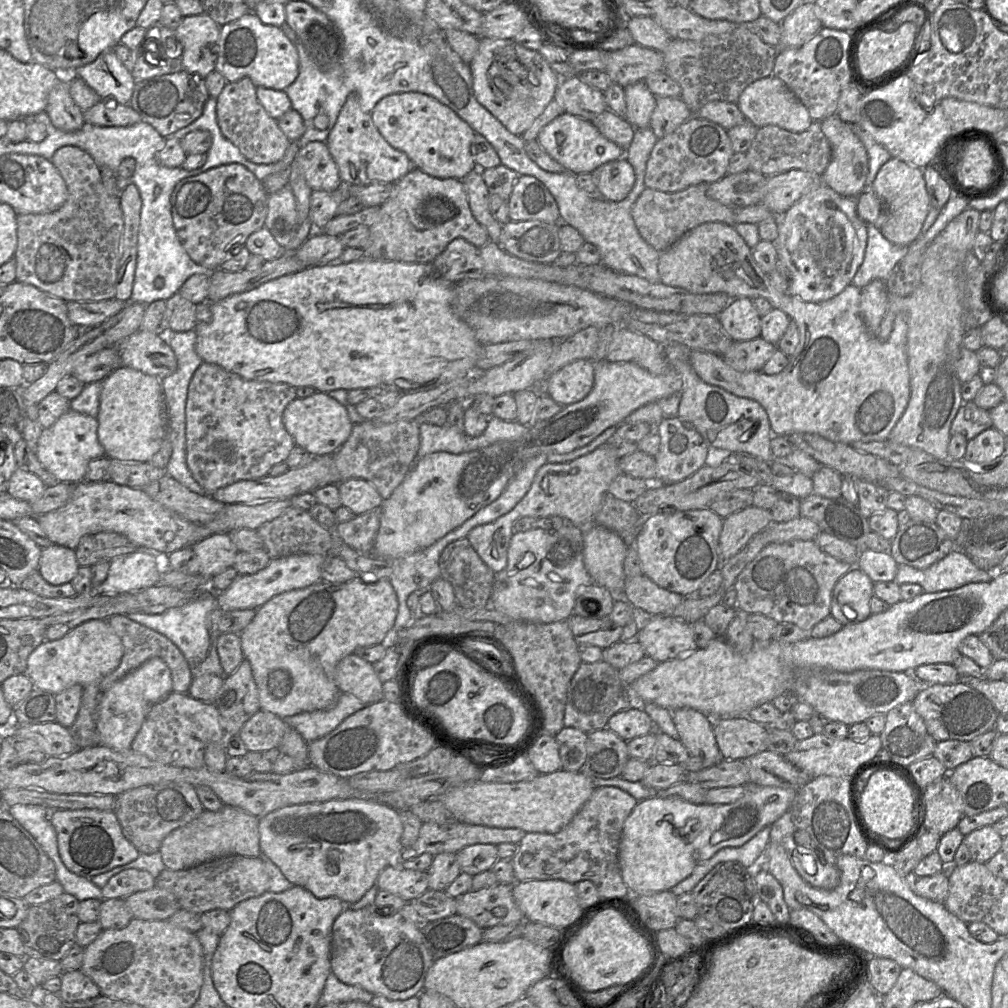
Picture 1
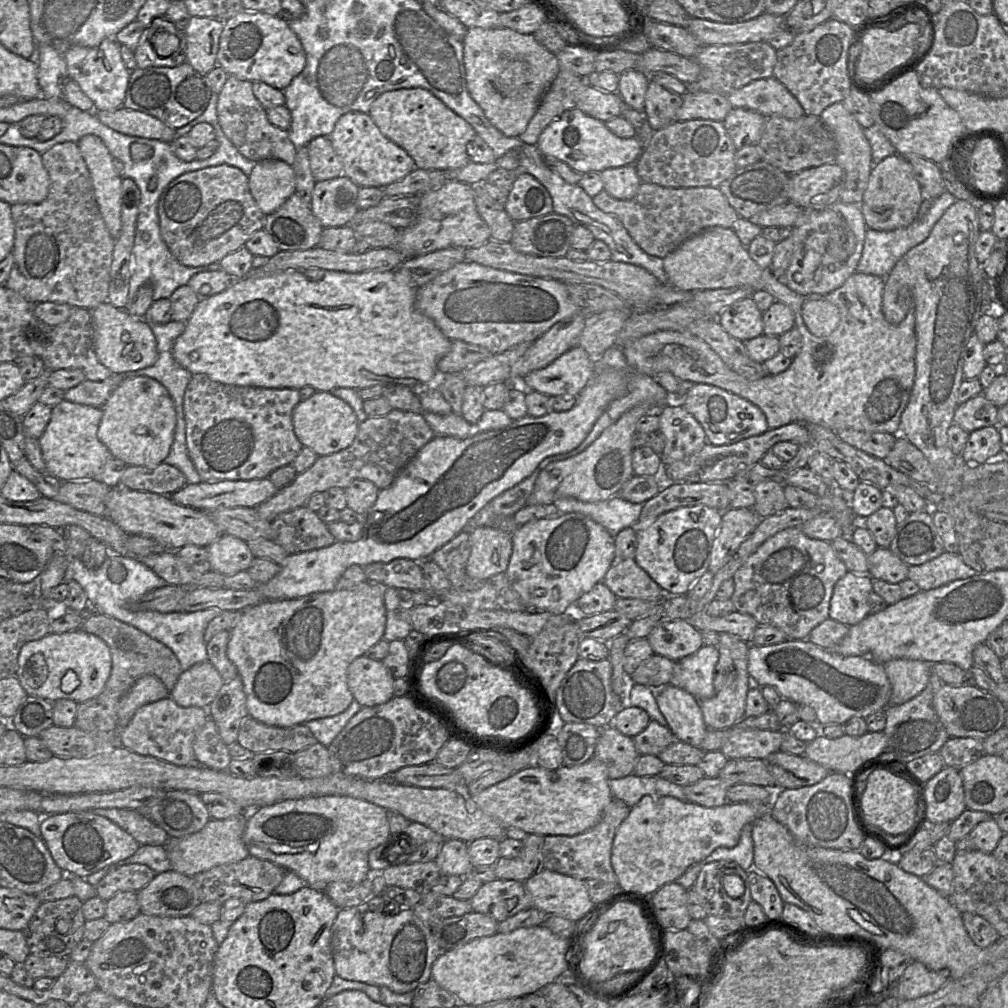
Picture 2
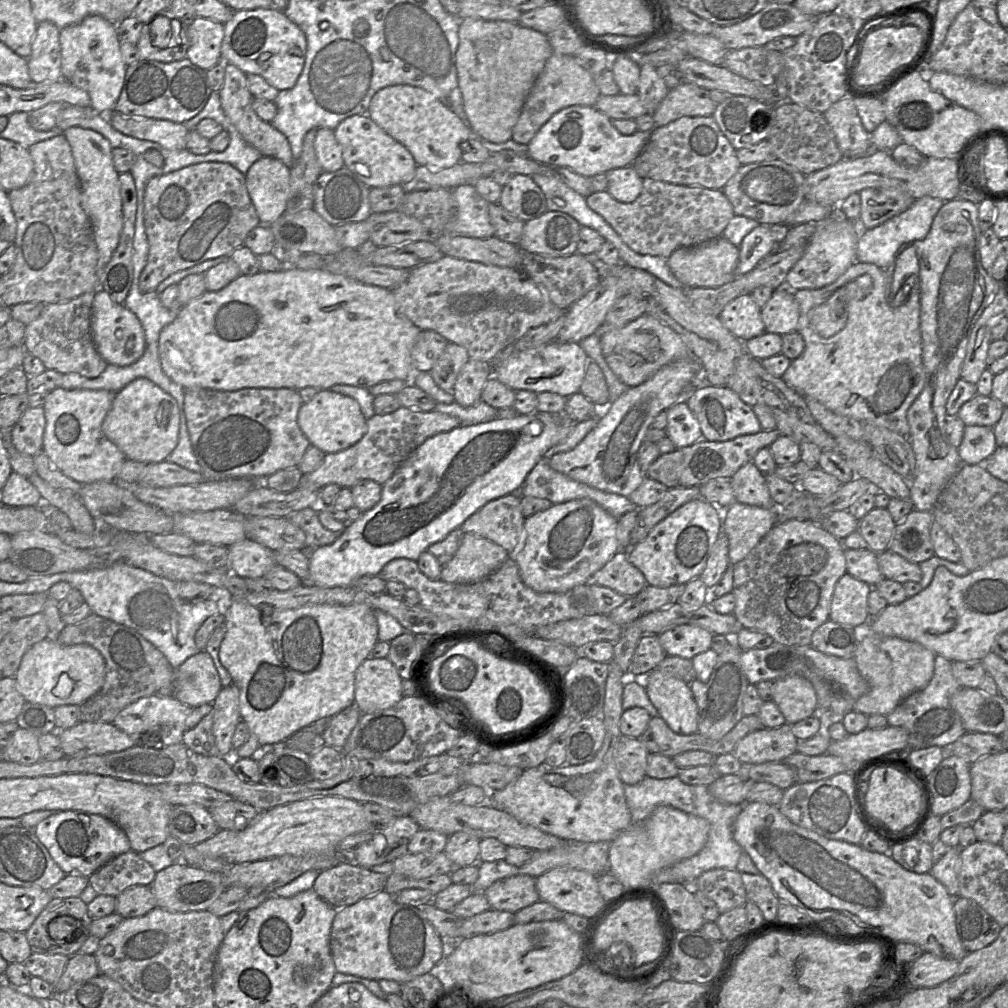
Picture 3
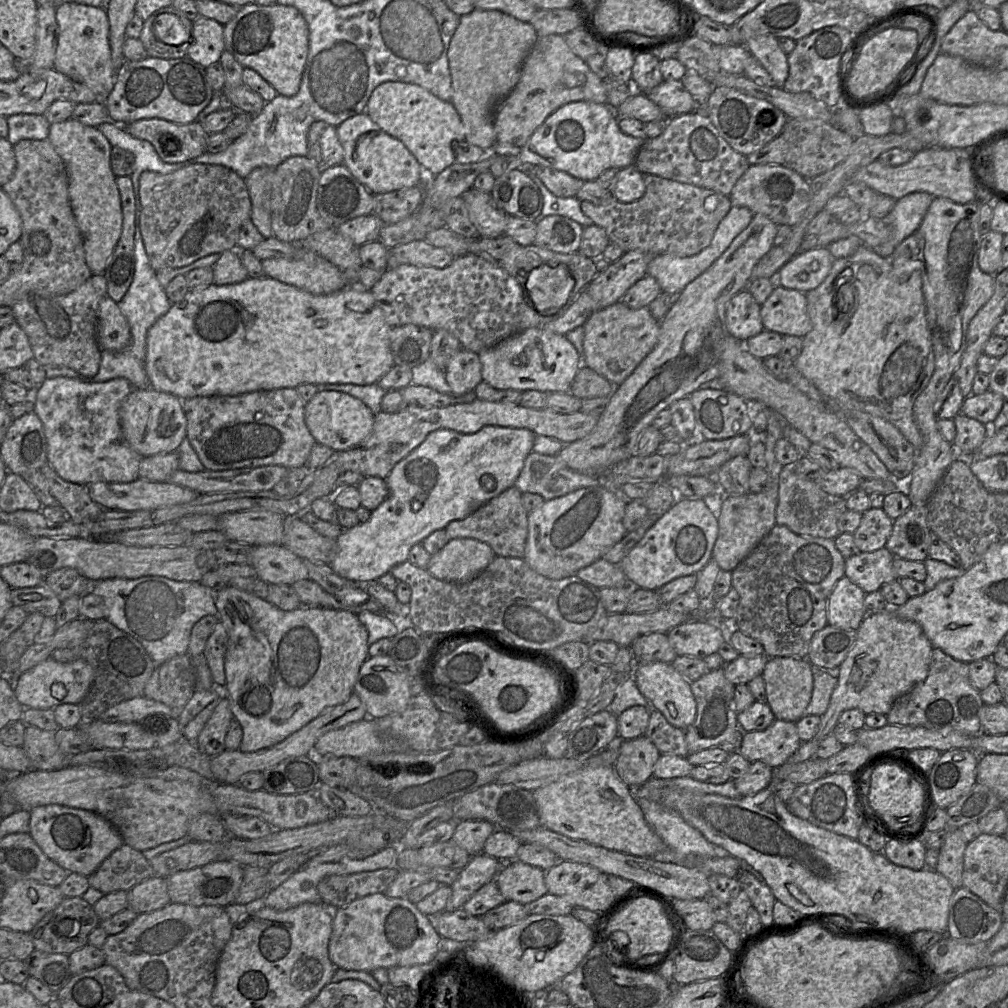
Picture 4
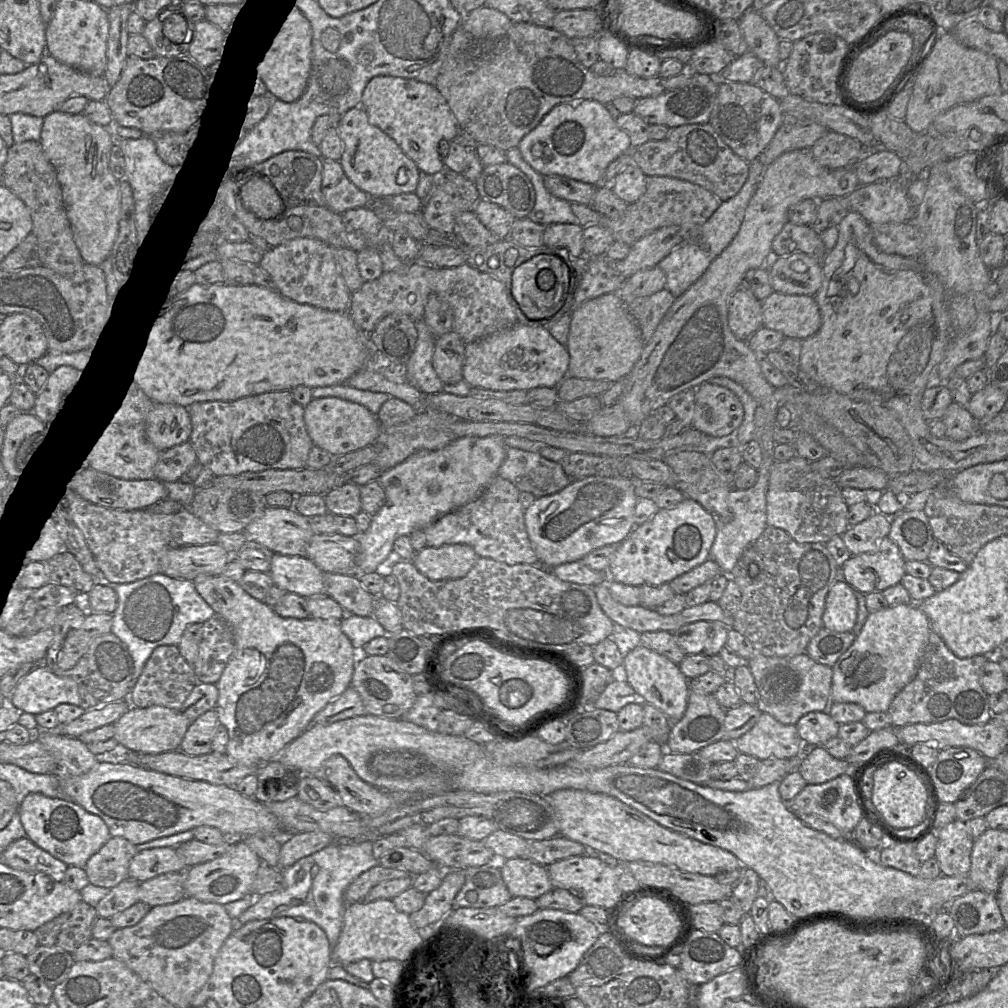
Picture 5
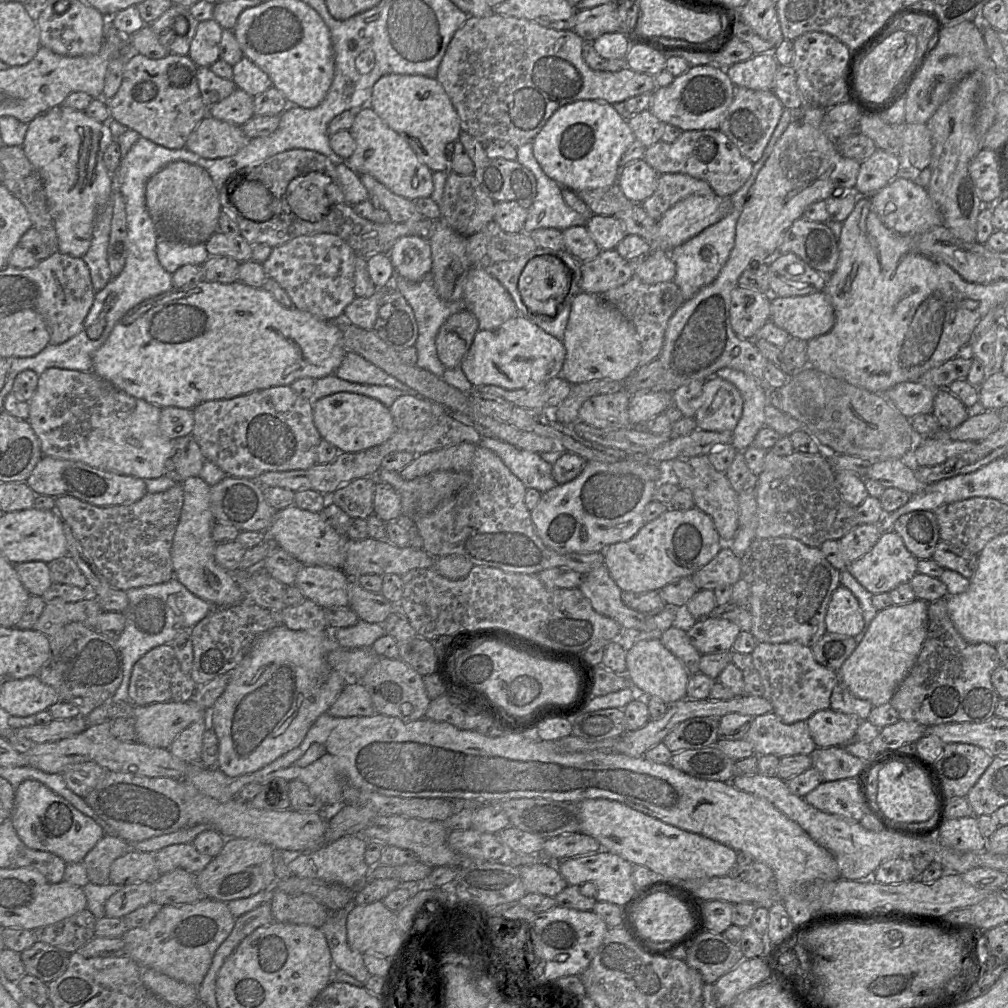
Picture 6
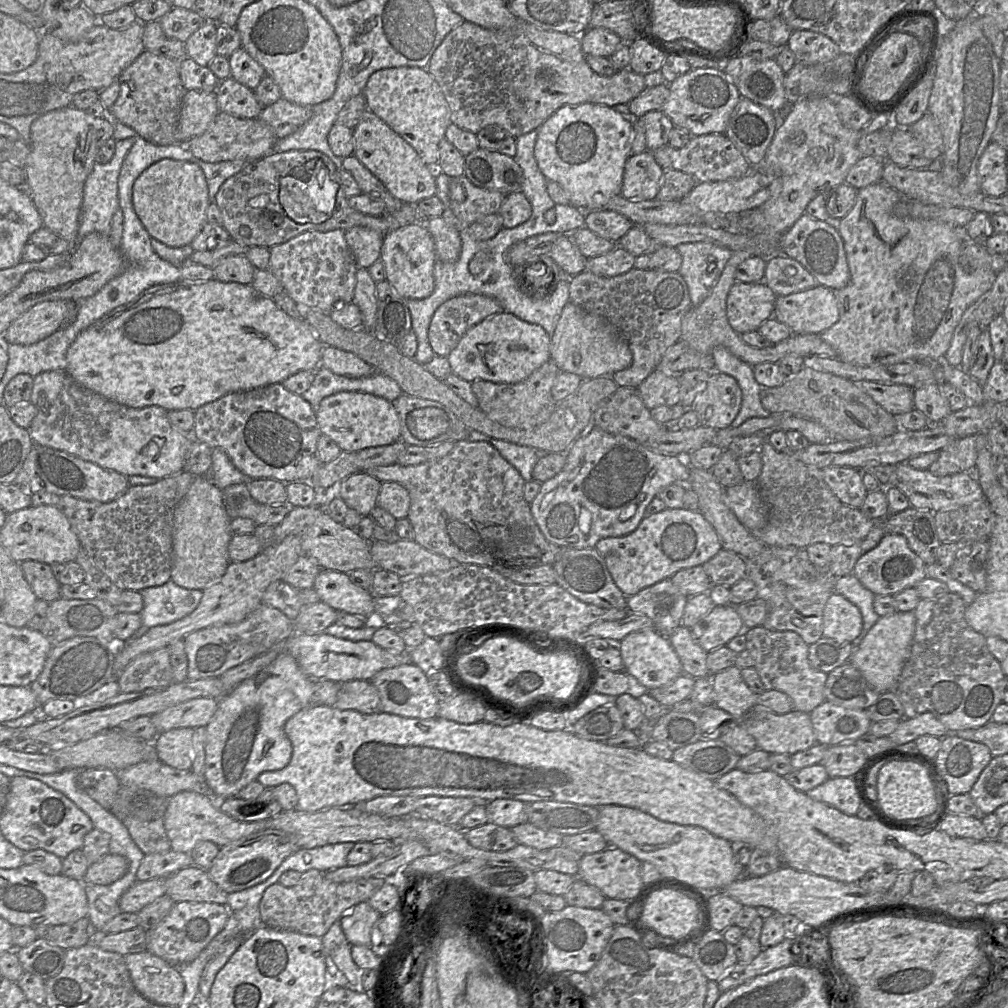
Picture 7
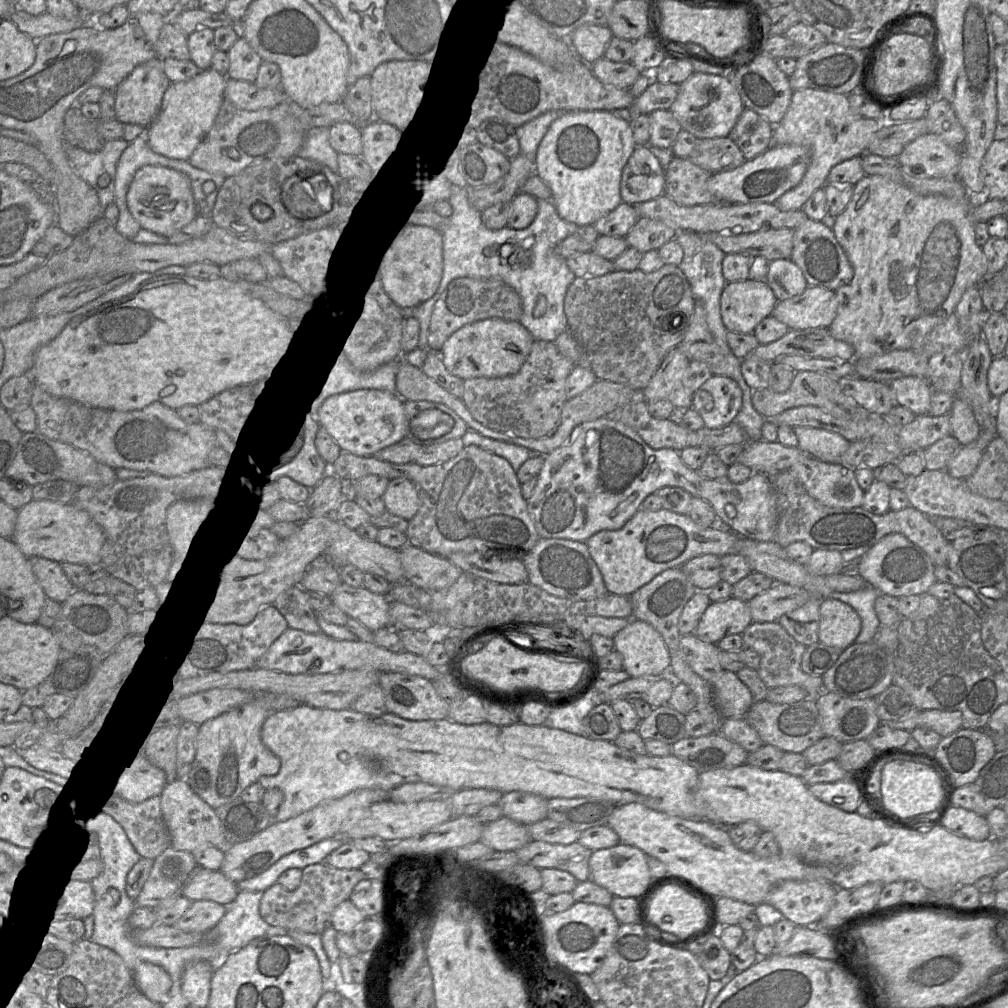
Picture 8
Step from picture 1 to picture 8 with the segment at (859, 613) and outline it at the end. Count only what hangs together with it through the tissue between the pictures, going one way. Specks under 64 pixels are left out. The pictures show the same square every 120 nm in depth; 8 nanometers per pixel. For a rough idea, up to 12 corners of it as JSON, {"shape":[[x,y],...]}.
{"shape":[[820,601],[819,642],[855,643],[861,619],[848,604]]}

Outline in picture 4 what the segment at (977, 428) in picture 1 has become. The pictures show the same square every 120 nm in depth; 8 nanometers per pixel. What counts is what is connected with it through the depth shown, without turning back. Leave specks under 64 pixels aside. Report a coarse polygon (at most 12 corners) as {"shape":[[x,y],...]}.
{"shape":[[989,389],[965,398],[961,413],[989,427],[1001,395]]}

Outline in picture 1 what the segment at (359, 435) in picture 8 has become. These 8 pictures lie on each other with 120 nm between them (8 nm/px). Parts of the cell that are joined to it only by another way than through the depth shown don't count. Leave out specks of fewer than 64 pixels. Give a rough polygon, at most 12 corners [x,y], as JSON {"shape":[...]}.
{"shape":[[323,392],[295,398],[282,420],[295,445],[333,455],[354,426]]}

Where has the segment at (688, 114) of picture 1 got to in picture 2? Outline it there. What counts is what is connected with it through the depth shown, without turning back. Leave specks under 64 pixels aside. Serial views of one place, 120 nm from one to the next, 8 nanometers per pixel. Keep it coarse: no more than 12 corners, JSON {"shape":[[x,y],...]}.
{"shape":[[649,80],[643,112],[653,131],[674,122],[681,95]]}

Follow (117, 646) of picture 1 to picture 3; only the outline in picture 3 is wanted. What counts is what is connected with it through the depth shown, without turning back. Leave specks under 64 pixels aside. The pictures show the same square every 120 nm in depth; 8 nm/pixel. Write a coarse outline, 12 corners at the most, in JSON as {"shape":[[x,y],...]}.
{"shape":[[49,636],[15,680],[25,701],[56,708],[100,691],[105,660]]}

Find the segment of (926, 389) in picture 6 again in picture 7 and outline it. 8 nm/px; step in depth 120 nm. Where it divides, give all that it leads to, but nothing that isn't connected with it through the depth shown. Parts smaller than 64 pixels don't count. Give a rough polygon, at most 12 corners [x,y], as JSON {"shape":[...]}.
{"shape":[[854,383],[893,416],[914,409],[914,389]]}

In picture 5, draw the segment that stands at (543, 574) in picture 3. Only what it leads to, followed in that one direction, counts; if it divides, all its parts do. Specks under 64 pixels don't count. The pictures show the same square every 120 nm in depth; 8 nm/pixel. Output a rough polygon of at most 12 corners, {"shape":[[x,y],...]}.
{"shape":[[589,476],[537,498],[525,525],[555,568],[634,529],[636,481]]}

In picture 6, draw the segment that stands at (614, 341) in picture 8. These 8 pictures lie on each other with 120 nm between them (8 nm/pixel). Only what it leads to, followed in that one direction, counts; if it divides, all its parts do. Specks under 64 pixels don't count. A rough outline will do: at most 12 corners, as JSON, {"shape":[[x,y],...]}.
{"shape":[[636,275],[597,295],[634,324],[639,367],[659,356],[668,321],[685,302],[673,280]]}

